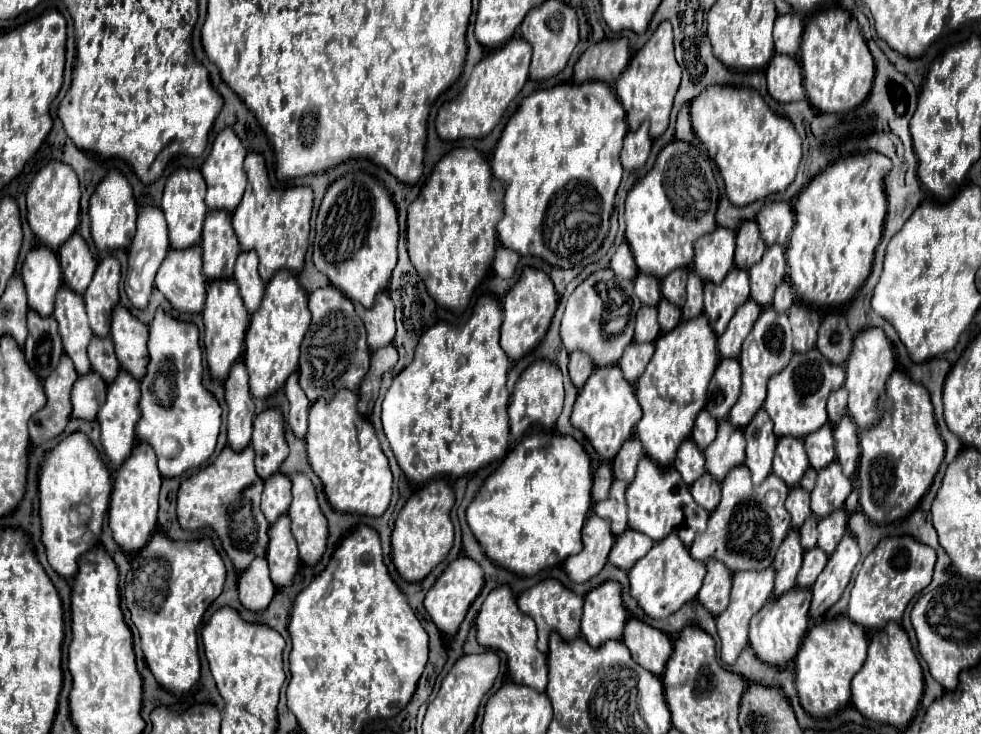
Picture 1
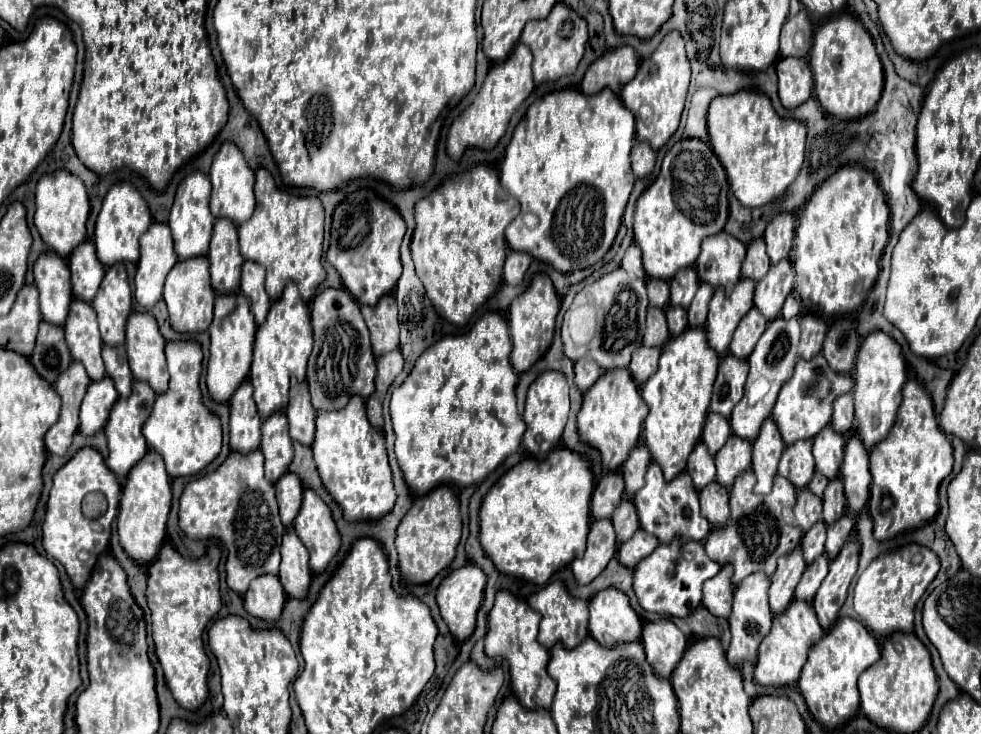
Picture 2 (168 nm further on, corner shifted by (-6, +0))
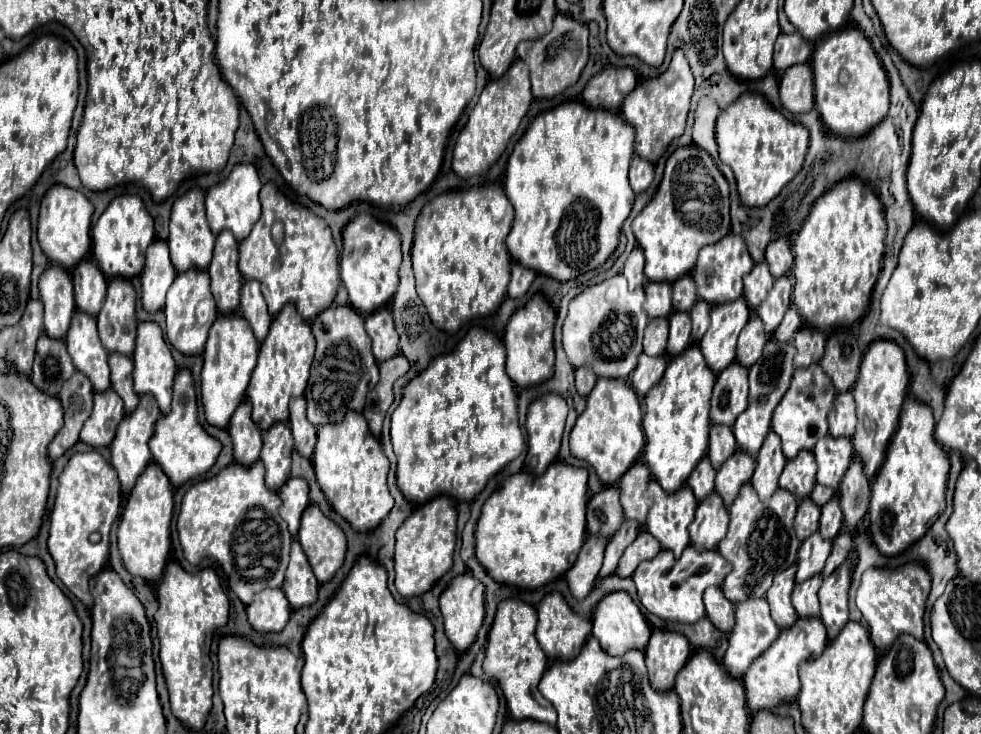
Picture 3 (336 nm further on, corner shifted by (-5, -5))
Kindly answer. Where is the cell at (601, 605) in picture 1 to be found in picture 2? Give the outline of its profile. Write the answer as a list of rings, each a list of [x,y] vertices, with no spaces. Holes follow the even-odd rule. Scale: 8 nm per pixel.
[[[603,589],[589,601],[589,633],[603,647],[613,647],[619,641],[637,641],[641,619],[631,609],[627,595]]]

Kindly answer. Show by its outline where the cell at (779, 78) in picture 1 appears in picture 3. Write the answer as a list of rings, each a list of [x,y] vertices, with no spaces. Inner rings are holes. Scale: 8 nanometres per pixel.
[[[808,64],[790,66],[780,78],[780,100],[790,112],[810,112],[814,108],[814,82]]]

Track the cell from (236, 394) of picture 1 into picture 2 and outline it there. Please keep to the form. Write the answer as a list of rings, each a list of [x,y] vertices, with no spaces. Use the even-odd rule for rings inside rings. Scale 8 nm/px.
[[[243,381],[239,389],[229,399],[231,409],[231,449],[237,453],[249,453],[259,447],[261,439],[261,415],[253,401],[253,387],[249,381]]]

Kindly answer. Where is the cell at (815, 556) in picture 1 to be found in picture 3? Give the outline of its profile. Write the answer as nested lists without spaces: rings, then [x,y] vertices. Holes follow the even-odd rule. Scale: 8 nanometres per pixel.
[[[812,576],[810,580],[796,584],[794,586],[794,608],[798,612],[800,618],[818,618],[820,616],[820,608],[818,608],[818,590],[822,586],[822,578],[820,576]]]

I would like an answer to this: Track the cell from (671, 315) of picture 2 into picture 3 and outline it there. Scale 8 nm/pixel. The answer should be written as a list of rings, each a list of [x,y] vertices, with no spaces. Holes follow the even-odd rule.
[[[672,312],[670,314],[670,336],[668,336],[668,356],[682,354],[690,344],[690,316],[686,312]]]

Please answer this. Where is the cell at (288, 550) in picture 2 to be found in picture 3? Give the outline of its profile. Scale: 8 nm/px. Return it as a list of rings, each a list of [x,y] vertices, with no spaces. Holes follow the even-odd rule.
[[[294,540],[290,564],[282,584],[282,590],[286,598],[290,600],[290,606],[302,608],[302,606],[314,604],[318,600],[318,586],[320,584],[310,568],[310,562],[306,560],[306,554],[302,552],[302,546],[298,544],[298,540]]]

